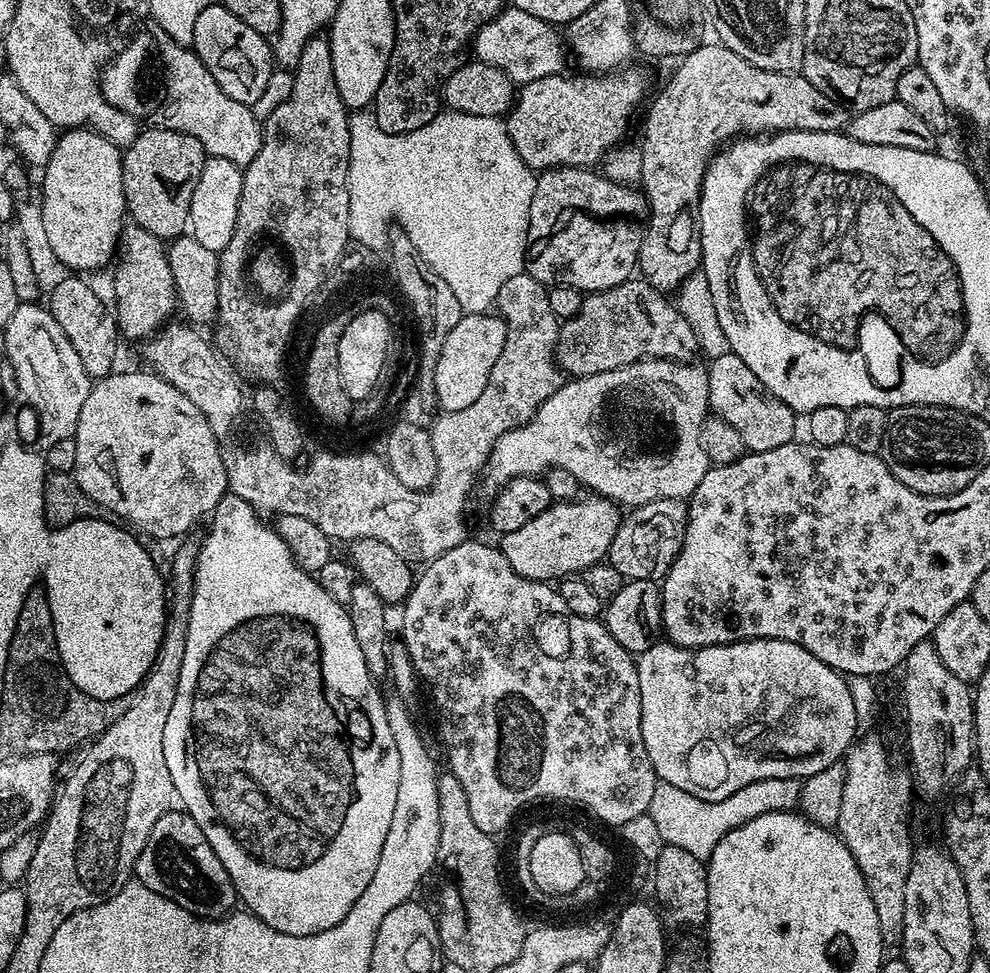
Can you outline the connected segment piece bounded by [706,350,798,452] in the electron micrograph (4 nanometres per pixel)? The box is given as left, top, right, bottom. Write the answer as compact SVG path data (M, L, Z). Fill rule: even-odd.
M730 350L721 356L711 357L709 364L712 364L706 368L709 376L709 409L730 422L730 426L734 426L738 434L742 434L742 442L748 452L774 450L797 439L797 413L786 402L782 402L782 398L765 390L758 374L754 374L754 370L750 370L750 366L742 362L742 358L738 358Z

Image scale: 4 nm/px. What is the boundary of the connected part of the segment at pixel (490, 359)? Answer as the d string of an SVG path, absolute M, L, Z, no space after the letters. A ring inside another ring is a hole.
M486 311L461 315L458 326L446 334L446 342L442 342L442 354L438 354L438 362L434 366L432 392L443 411L466 410L466 406L471 406L481 396L482 390L486 390L486 382L490 382L490 370L494 370L494 362L498 362L502 346L506 346L507 333L508 324L499 314Z

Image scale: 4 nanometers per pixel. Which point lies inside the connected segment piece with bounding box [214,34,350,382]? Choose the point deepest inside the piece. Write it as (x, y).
(293, 218)

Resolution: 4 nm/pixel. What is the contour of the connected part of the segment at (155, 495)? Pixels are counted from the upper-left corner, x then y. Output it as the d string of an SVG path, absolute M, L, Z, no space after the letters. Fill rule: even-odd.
M151 370L120 371L99 377L86 394L86 402L82 402L82 414L78 414L74 437L78 450L74 475L93 505L101 504L106 511L121 516L116 518L137 524L146 535L156 540L172 540L190 531L200 516L211 514L219 499L228 492L226 466L220 453L221 441L202 410L198 410L182 390L170 386L170 382Z

